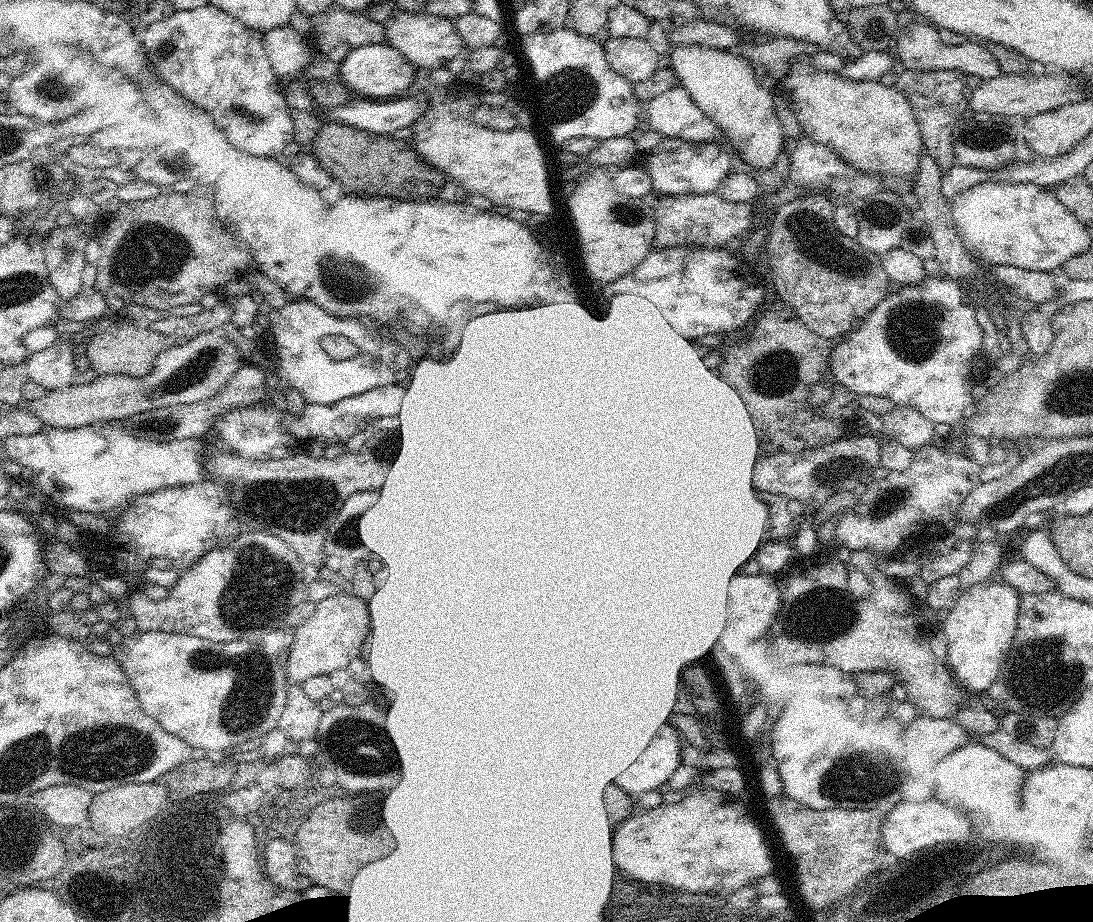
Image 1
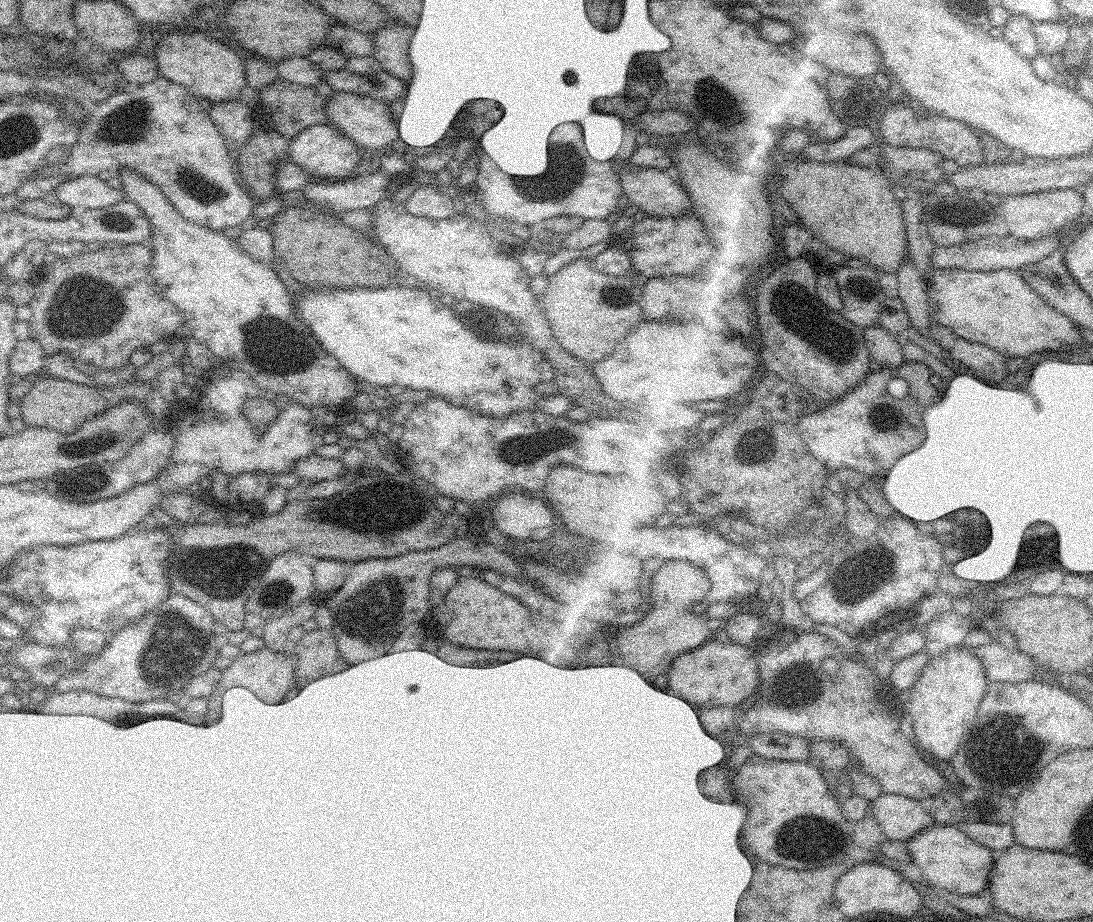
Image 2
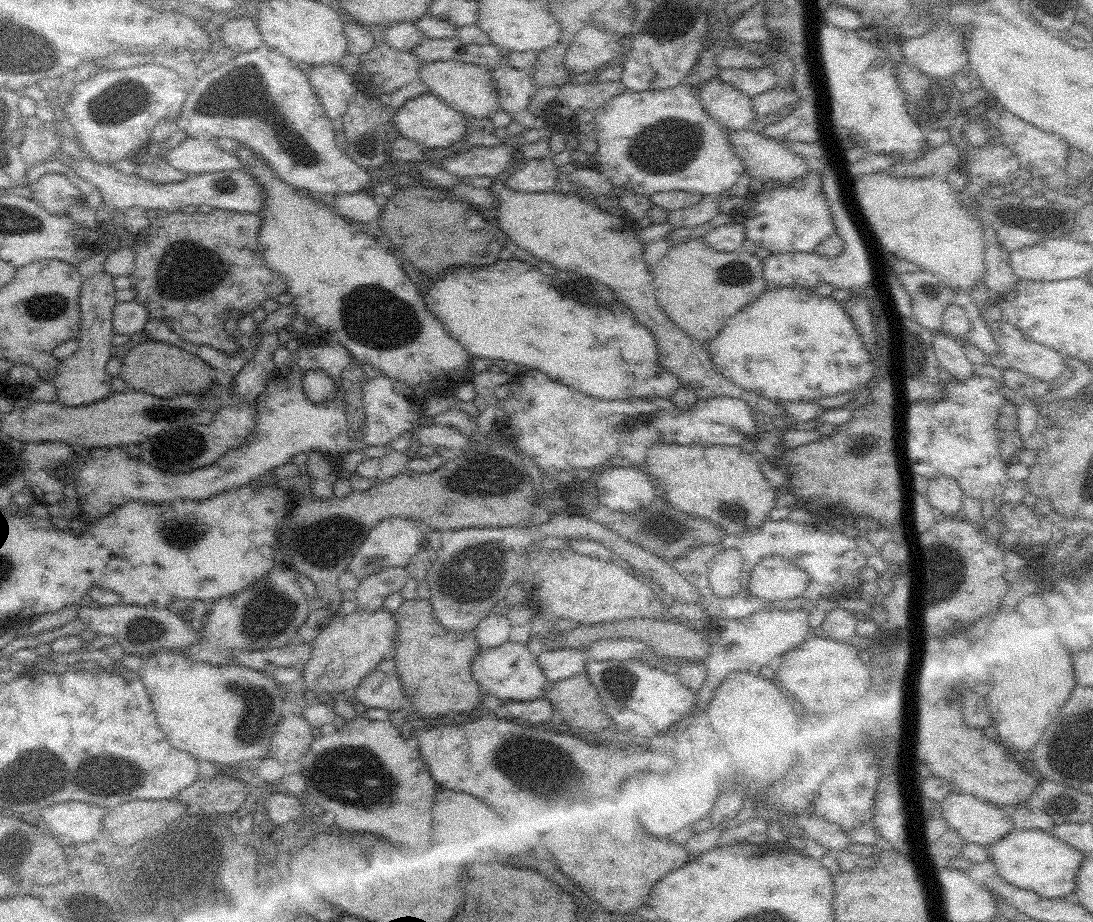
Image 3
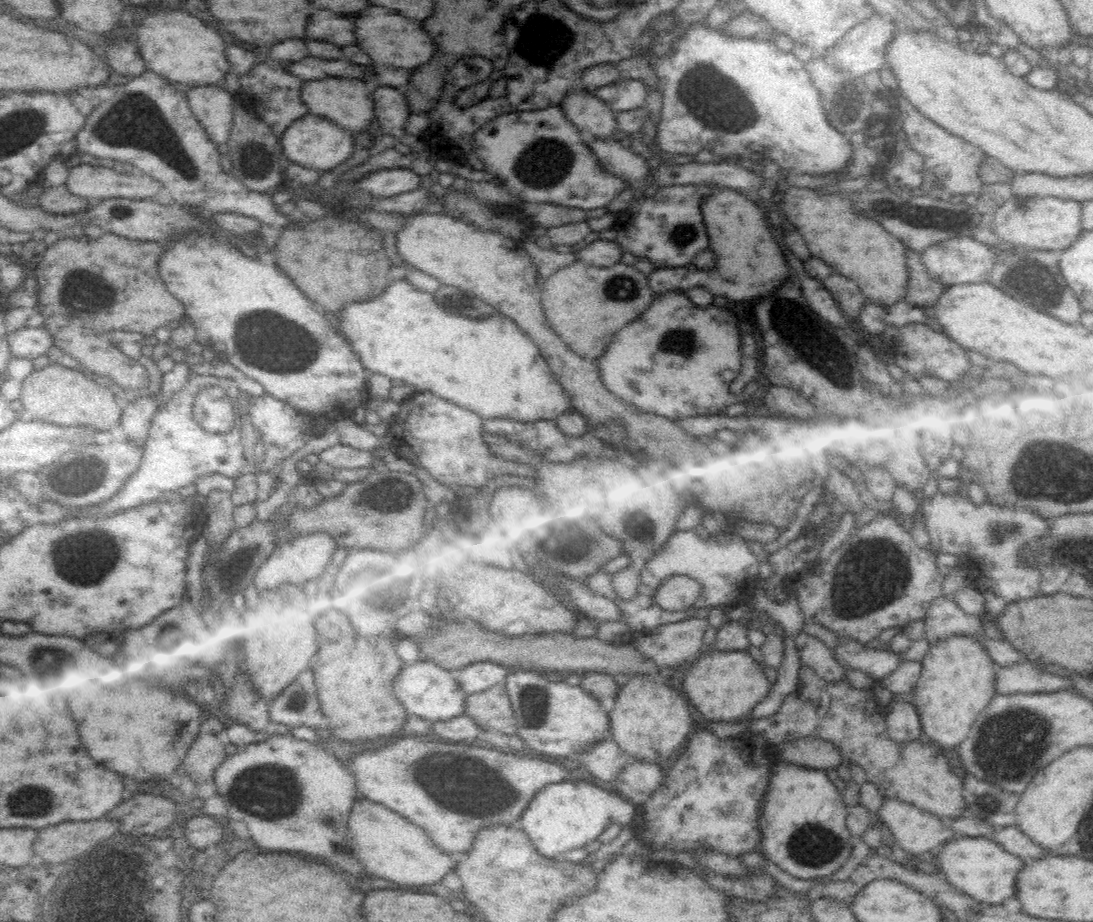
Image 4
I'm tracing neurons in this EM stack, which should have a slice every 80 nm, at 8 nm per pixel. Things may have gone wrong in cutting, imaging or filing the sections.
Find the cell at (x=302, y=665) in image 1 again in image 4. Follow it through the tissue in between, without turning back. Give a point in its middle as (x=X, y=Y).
(x=274, y=655)

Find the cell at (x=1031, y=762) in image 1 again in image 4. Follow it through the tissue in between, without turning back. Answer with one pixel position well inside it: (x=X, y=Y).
(x=1011, y=839)

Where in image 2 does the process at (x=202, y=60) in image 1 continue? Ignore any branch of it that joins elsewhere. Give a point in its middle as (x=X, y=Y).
(x=159, y=130)

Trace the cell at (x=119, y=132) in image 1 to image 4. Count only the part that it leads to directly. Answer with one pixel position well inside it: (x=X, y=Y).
(x=94, y=182)

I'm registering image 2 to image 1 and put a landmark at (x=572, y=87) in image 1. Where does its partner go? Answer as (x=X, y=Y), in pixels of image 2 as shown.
(x=557, y=167)

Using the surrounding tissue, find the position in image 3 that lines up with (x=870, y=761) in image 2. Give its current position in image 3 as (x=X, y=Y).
(x=940, y=761)

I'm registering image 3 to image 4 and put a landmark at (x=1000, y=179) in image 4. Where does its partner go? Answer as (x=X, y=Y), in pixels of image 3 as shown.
(x=1092, y=177)

